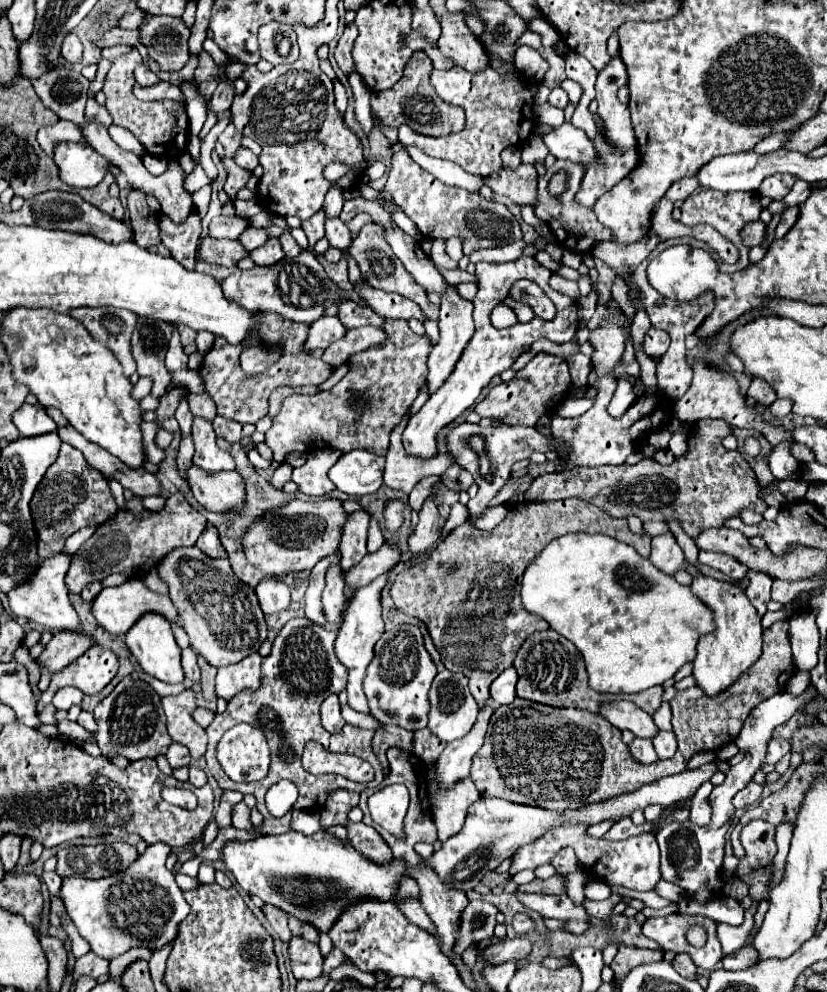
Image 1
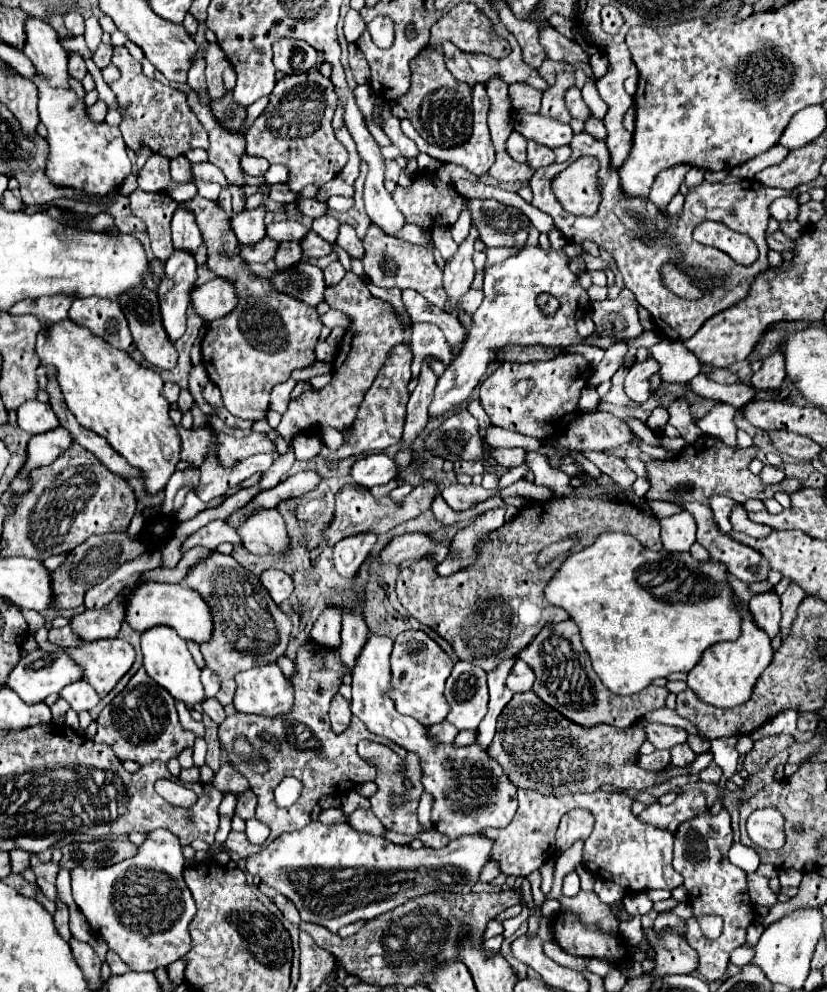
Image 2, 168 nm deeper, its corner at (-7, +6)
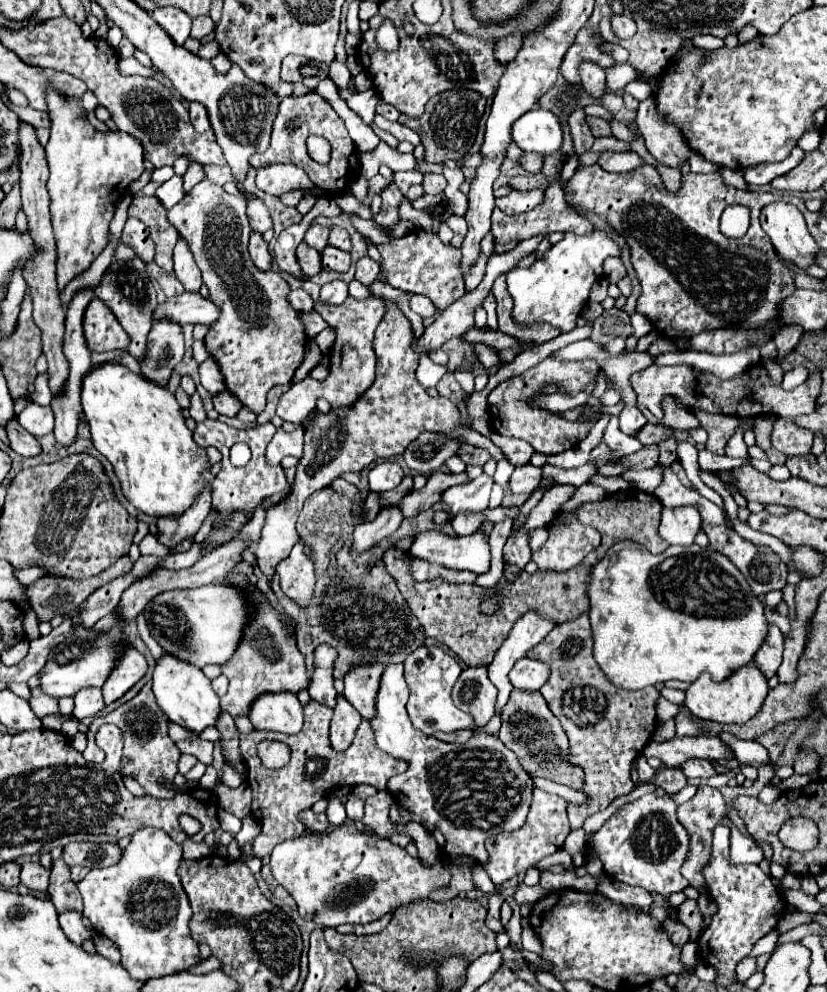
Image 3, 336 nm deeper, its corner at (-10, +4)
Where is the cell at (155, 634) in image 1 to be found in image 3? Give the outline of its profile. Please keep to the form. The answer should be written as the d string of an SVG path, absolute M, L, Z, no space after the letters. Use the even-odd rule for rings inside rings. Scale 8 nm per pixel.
M162 653L162 657L156 659L152 691L170 721L174 721L186 729L192 729L196 733L200 733L208 725L214 725L220 715L218 695L212 691L210 679L202 673L200 667L196 667L190 661L182 661L180 657L176 657L172 653Z

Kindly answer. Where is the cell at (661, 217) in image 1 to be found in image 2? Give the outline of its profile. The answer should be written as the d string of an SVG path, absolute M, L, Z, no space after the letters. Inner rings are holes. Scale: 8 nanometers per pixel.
M675 165L671 169L663 169L661 173L657 173L657 177L653 181L653 189L649 193L649 199L661 211L667 209L667 203L679 191L679 183L683 181L683 177L685 177L687 171L689 171L689 165Z

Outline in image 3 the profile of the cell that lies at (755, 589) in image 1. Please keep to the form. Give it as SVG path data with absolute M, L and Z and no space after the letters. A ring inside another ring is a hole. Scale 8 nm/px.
M768 625L768 635L754 655L756 665L770 679L782 663L782 631L776 625Z

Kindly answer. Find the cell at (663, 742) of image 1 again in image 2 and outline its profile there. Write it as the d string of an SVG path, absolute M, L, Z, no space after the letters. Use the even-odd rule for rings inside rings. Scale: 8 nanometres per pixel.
M687 743L671 749L671 765L675 765L675 767L687 767L695 761L695 757L697 755L691 751L691 747Z

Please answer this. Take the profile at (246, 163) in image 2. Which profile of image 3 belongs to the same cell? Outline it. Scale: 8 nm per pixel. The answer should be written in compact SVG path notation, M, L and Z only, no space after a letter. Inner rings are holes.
M266 165L258 169L256 185L270 195L282 195L292 189L312 189L308 175L292 165Z

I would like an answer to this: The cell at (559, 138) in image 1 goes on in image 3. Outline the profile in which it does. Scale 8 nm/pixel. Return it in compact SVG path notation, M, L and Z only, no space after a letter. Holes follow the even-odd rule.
M536 107L514 123L512 139L522 151L554 155L562 147L564 129L558 115Z

